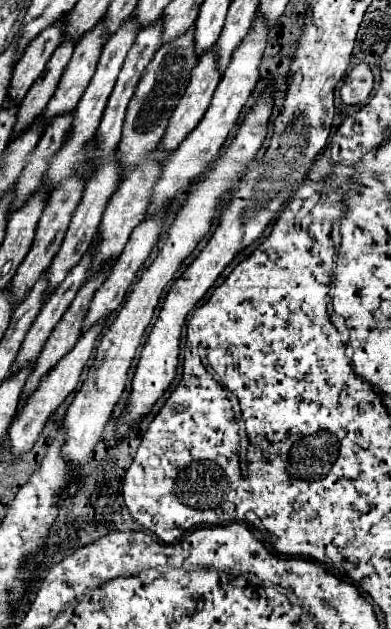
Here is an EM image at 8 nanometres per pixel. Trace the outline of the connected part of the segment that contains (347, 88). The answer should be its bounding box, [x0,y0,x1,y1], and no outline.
[340,64,374,104]

